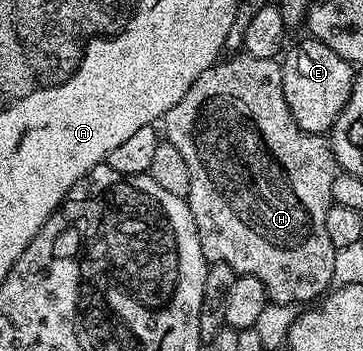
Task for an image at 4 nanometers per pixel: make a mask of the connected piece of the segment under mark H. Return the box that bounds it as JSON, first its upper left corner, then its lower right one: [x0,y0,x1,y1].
[162,53,338,305]

